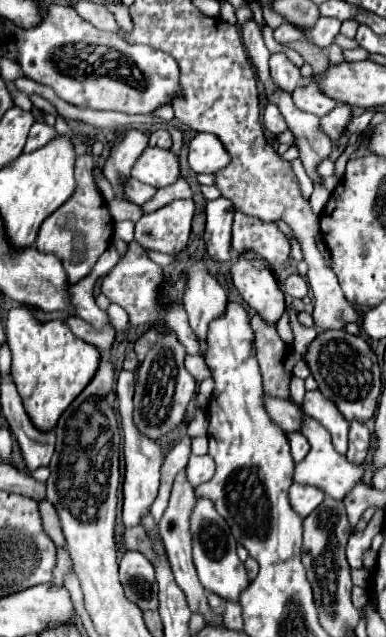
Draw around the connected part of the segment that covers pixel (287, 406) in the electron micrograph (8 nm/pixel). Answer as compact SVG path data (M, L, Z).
M267 398L265 406L269 410L269 416L285 430L285 432L301 432L303 428L303 414L291 400L281 398Z

